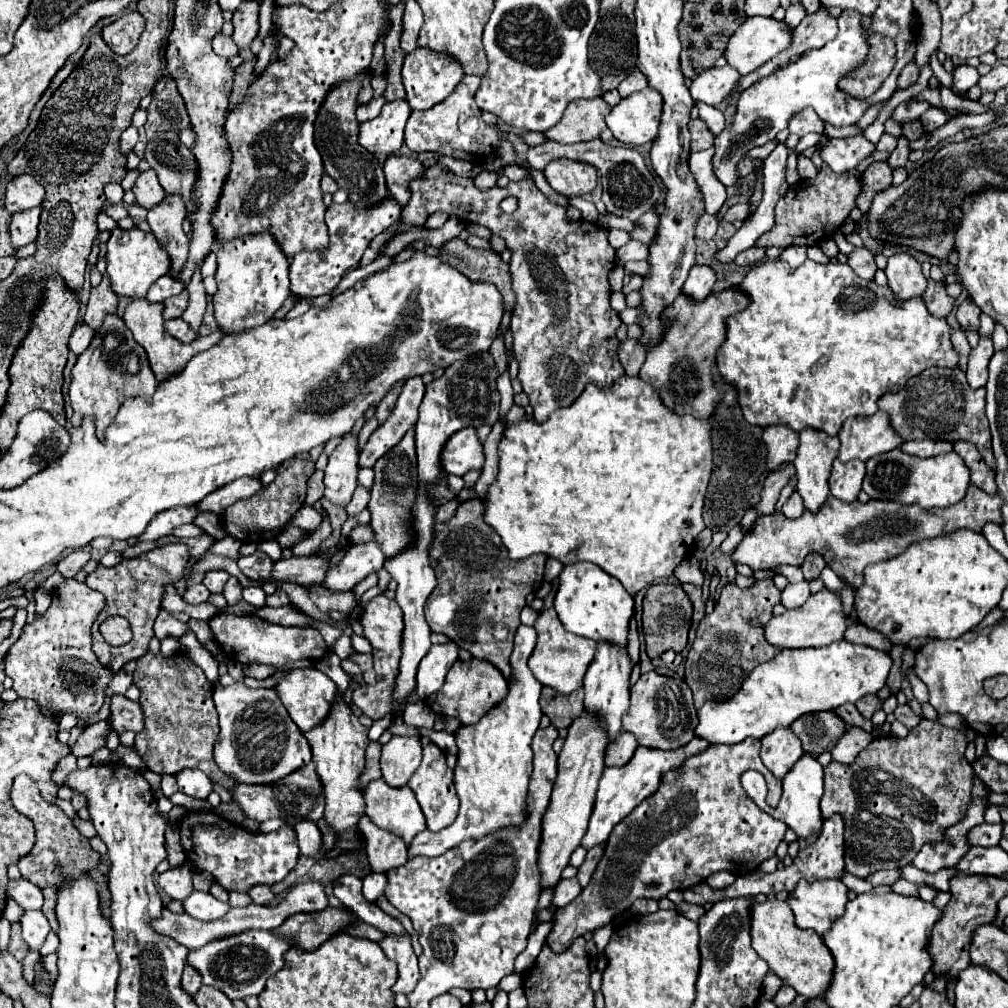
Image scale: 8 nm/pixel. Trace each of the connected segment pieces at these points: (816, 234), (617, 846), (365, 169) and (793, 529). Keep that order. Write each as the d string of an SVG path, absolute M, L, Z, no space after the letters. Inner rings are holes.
M822 166L818 176L812 180L800 180L786 192L784 198L778 200L776 206L776 222L774 228L758 238L756 246L818 246L830 240L840 226L848 220L850 212L856 208L856 198L862 190L862 182L854 174L836 174L830 168Z
M746 738L744 742L738 742L734 746L710 746L706 752L696 754L692 758L686 758L684 766L680 770L668 772L662 778L662 784L656 794L646 798L642 804L638 804L610 834L606 842L606 850L602 860L598 862L598 868L590 880L590 884L582 890L582 894L572 900L568 906L560 908L556 912L556 922L552 932L548 934L548 944L554 952L566 950L570 942L578 936L584 936L586 932L604 928L612 922L614 916L620 912L630 910L634 900L638 898L664 898L670 890L684 892L690 886L700 884L710 874L728 870L732 874L748 874L750 870L756 870L764 860L772 858L776 852L776 846L782 842L786 824L772 818L764 810L760 810L744 792L740 786L740 774L744 770L758 770L764 774L764 778L770 782L778 782L770 774L770 770L760 760L760 740Z
M362 74L360 78L354 78L352 82L340 82L336 88L332 88L332 90L326 94L326 98L324 98L324 102L322 102L320 110L318 110L316 122L314 122L316 148L318 148L318 152L322 154L326 172L336 180L336 184L338 184L340 188L344 188L344 190L348 192L348 200L350 200L354 206L358 206L358 208L378 206L378 202L382 202L382 200L388 198L386 178L384 178L384 170L382 170L378 158L376 158L372 152L364 150L364 148L360 146L360 142L358 142L358 126L360 126L360 122L356 120L356 108L358 108L358 92L360 92L360 88L362 88L362 78L364 78L364 76L366 76L366 74Z
M970 484L966 498L958 504L938 510L922 510L920 506L904 506L900 502L886 500L870 500L866 504L842 502L834 496L822 504L818 514L804 510L800 518L786 518L782 512L766 514L756 520L754 530L742 538L738 548L732 552L734 564L748 564L752 570L760 568L776 568L784 564L802 566L804 558L810 552L818 552L824 556L826 564L842 574L852 586L862 586L864 570L870 564L878 564L902 554L910 544L934 538L940 534L950 534L960 528L968 528L980 532L986 522L1002 524L1002 498L998 494L990 496L978 486Z

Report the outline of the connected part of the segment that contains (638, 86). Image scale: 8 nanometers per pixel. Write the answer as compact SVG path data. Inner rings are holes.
M636 68L634 72L630 72L630 76L618 86L618 92L620 92L620 96L622 98L626 98L626 96L630 96L632 92L638 92L638 90L644 90L648 84L646 84L646 76L642 76L640 74L640 70Z

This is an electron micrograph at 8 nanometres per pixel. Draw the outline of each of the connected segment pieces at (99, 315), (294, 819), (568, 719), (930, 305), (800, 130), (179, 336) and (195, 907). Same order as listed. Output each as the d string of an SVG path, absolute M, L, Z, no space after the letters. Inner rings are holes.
M104 274L100 286L92 288L92 292L90 292L90 300L88 300L88 308L86 308L86 314L84 314L84 322L92 330L100 330L104 318L110 316L110 314L116 314L116 312L118 312L118 298L110 290L108 276Z
M310 762L302 766L300 770L292 772L290 776L274 782L274 784L260 784L260 786L246 786L246 784L234 784L232 800L238 802L238 806L244 810L246 818L264 822L270 818L280 818L288 824L298 824L302 820L320 820L324 814L324 794L322 784L316 774L316 766Z
M544 686L542 688L542 696L540 696L542 712L550 718L550 722L556 728L570 728L574 718L584 712L582 694L584 694L582 688L578 688L572 694L564 696L564 694L558 694L556 690Z
M928 278L928 288L924 292L924 302L926 302L926 308L932 316L948 316L950 310L954 308L956 300L946 296L944 282L934 282L932 278Z
M810 108L802 110L800 114L796 114L790 124L788 124L790 132L792 134L798 134L798 136L806 136L810 132L816 132L816 134L824 134L824 122L818 118L818 114Z
M174 318L174 320L166 320L164 328L170 336L174 336L176 340L180 340L182 344L188 344L194 340L194 332L188 328L188 324L182 318Z
M194 890L186 900L184 900L184 910L186 914L198 918L198 920L218 920L224 918L224 914L230 910L226 902L216 900L210 892L198 892Z

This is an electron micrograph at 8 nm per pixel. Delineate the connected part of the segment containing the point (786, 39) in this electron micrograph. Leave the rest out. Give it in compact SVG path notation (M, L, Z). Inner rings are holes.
M752 16L744 24L738 26L738 30L730 36L728 48L724 52L726 60L730 66L734 66L740 74L750 74L762 64L766 64L770 58L778 56L782 50L786 50L792 42L792 28L784 20L774 20L774 18L762 18L762 16Z

